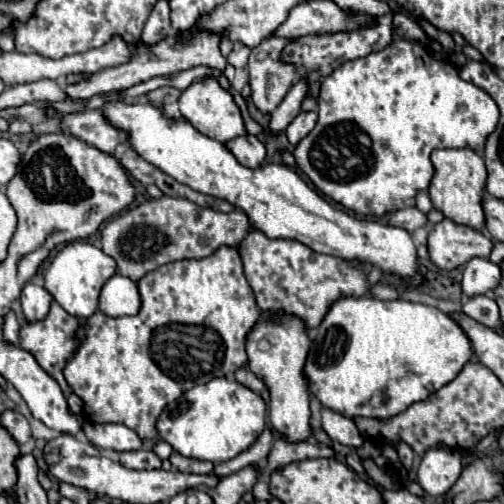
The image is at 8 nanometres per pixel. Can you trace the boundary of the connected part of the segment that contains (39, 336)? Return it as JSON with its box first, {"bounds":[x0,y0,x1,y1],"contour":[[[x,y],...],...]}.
{"bounds":[18,302,80,396],"contour":[[[52,302],[50,312],[46,314],[46,318],[42,318],[38,322],[24,322],[20,326],[20,332],[18,332],[20,348],[30,352],[36,358],[36,362],[60,384],[64,396],[72,394],[72,390],[70,390],[68,382],[64,380],[62,372],[64,372],[66,362],[74,356],[74,350],[78,348],[78,342],[80,342],[78,328],[80,328],[80,320],[76,316],[70,316],[62,306],[58,306],[58,302]]]}

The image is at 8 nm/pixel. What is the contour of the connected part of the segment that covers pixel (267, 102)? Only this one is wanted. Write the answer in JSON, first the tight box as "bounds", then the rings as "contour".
{"bounds":[250,34,298,112],"contour":[[[272,34],[250,52],[250,88],[252,100],[260,112],[274,112],[290,86],[298,80],[296,66],[282,60],[282,50],[290,42],[292,38]]]}

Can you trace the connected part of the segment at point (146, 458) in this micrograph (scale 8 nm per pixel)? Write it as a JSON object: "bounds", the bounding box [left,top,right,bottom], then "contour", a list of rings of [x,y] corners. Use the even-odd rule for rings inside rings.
{"bounds":[120,450,160,470],"contour":[[[136,450],[136,452],[120,452],[120,460],[122,466],[132,468],[132,470],[152,470],[152,468],[160,468],[160,458],[152,452],[152,450]]]}

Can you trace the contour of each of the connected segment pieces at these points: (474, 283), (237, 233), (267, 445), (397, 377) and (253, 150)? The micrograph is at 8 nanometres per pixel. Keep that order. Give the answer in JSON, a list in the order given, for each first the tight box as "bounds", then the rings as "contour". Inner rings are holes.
[{"bounds":[462,258,500,296],"contour":[[[472,258],[462,274],[462,292],[466,296],[478,296],[494,290],[500,282],[500,266],[486,258]]]},{"bounds":[102,198,252,282],"contour":[[[160,198],[140,204],[104,224],[102,230],[102,252],[116,260],[118,272],[134,282],[138,282],[148,272],[162,264],[190,258],[206,258],[214,254],[220,246],[238,248],[238,244],[252,230],[248,216],[242,210],[230,214],[200,208],[184,198]]]},{"bounds":[214,426,274,476],"contour":[[[270,426],[264,428],[264,432],[258,436],[258,440],[248,448],[244,450],[242,454],[238,454],[236,458],[228,460],[228,462],[222,462],[214,468],[214,474],[216,476],[228,476],[232,472],[238,472],[250,464],[258,464],[260,460],[264,460],[268,454],[270,454],[270,448],[272,448],[272,438],[274,438],[274,432]]]},{"bounds":[304,296,472,420],"contour":[[[362,296],[362,298],[340,298],[338,302],[332,304],[332,308],[328,310],[328,314],[324,316],[324,320],[322,320],[322,324],[318,328],[318,334],[316,334],[316,338],[314,338],[308,354],[310,354],[310,360],[306,358],[306,364],[304,364],[304,378],[308,380],[308,392],[314,394],[324,408],[330,408],[334,412],[340,412],[340,414],[344,414],[348,418],[362,416],[362,418],[386,420],[386,418],[392,418],[392,416],[404,412],[410,404],[420,402],[420,400],[426,400],[438,388],[442,388],[444,384],[448,384],[450,380],[454,380],[456,374],[462,370],[462,366],[472,356],[472,346],[470,346],[470,340],[464,334],[464,330],[448,314],[440,312],[438,308],[432,308],[432,306],[426,306],[426,304],[416,304],[416,302],[406,302],[406,300],[390,300],[390,302],[384,302],[384,300],[374,300],[370,296]],[[384,396],[388,396],[388,404],[384,404],[384,400],[382,400]]]},{"bounds":[226,134,266,168],"contour":[[[248,134],[248,136],[242,136],[242,138],[236,138],[236,140],[228,142],[226,146],[238,158],[238,162],[242,162],[242,166],[258,168],[264,162],[266,146],[256,136]]]}]

